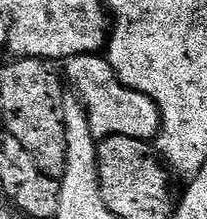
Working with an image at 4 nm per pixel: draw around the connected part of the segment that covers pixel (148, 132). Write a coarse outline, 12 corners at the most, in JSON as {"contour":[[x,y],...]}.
{"contour":[[99,54],[65,61],[66,83],[97,138],[144,142],[159,111]]}

